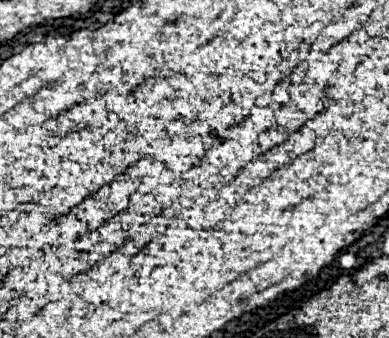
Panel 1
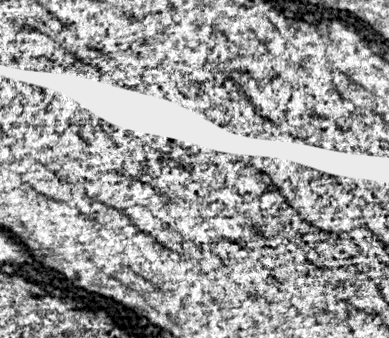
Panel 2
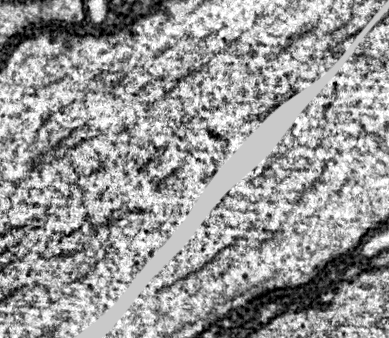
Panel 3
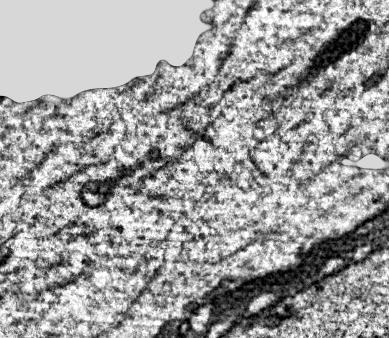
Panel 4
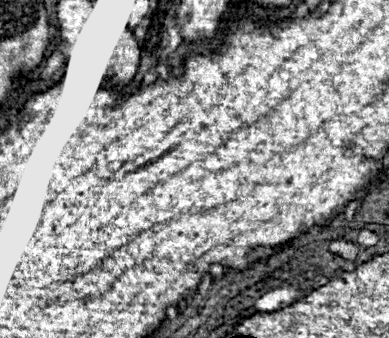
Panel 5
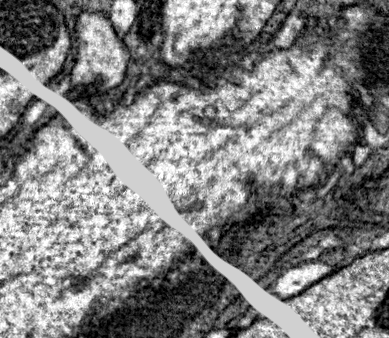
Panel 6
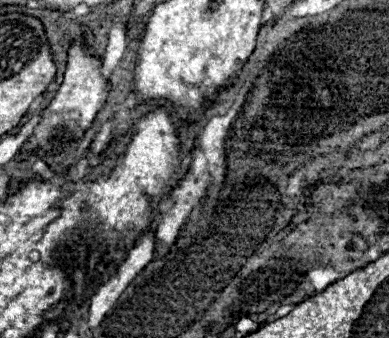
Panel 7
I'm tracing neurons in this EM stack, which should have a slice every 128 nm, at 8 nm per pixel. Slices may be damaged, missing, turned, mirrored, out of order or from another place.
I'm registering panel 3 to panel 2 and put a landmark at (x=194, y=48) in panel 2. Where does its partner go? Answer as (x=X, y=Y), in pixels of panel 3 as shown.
(x=193, y=59)

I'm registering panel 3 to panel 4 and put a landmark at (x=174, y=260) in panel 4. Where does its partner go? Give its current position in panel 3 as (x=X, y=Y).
(x=180, y=264)

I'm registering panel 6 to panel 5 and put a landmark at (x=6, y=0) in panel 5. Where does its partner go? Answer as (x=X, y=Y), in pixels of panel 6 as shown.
(x=34, y=4)

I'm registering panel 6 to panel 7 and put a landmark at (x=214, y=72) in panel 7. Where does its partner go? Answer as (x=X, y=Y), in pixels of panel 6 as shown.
(x=224, y=61)

